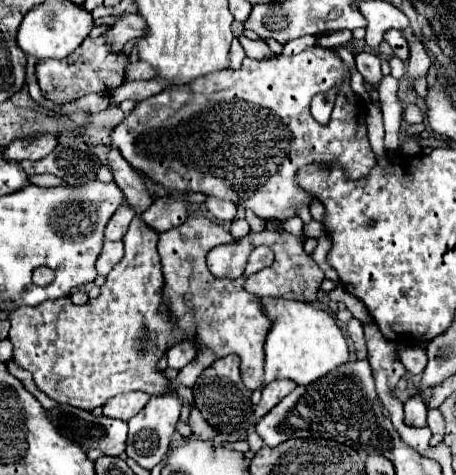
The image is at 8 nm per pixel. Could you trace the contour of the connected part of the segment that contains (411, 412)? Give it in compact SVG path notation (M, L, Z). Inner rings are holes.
M415 394L405 400L405 422L409 426L427 426L427 404L421 394Z

